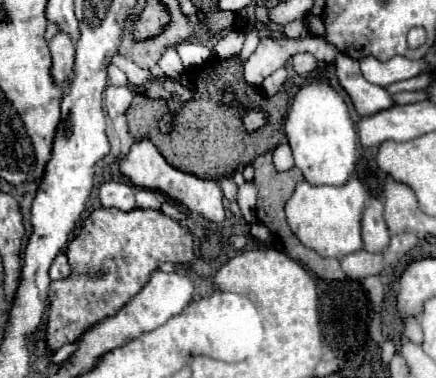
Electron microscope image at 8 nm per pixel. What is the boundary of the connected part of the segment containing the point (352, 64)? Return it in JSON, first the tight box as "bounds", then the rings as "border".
{"bounds":[336,53,394,117],"border":[[[342,53],[336,57],[336,75],[338,75],[340,87],[350,95],[354,109],[358,111],[360,117],[384,111],[394,105],[390,93],[384,87],[368,83],[360,73],[358,61]]]}

